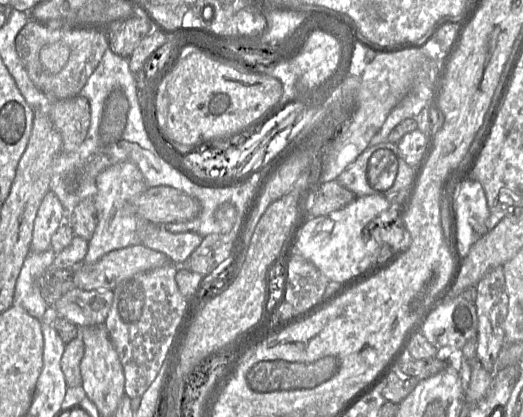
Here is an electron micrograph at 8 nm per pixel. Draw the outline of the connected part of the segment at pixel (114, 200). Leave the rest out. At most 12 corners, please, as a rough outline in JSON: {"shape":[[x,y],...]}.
{"shape":[[131,161],[103,170],[96,227],[82,264],[140,244],[140,220],[121,215],[148,188]]}

